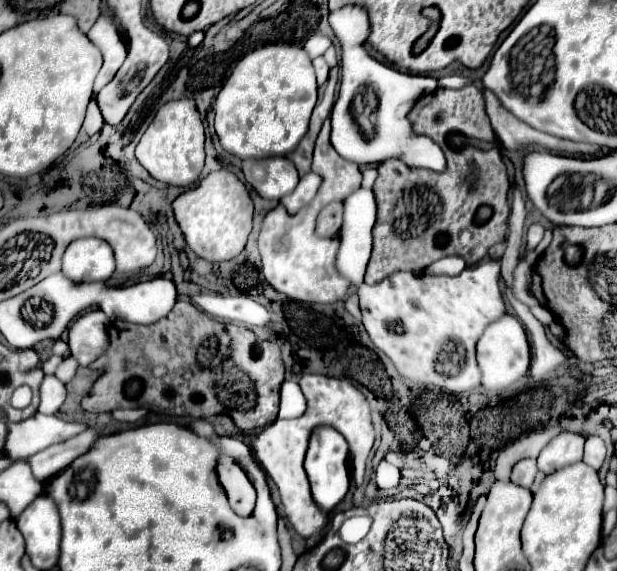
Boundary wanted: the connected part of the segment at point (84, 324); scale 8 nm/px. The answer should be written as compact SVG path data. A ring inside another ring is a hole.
M93 309L83 313L69 327L69 349L81 367L87 367L109 347L107 325L107 315L101 309Z

